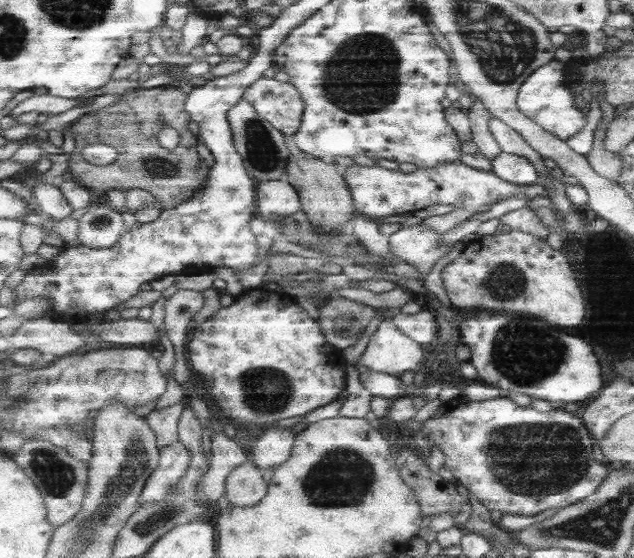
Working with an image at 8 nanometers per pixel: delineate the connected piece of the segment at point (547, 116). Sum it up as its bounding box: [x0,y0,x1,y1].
[516,60,587,141]

